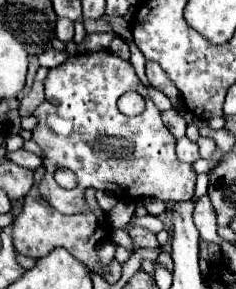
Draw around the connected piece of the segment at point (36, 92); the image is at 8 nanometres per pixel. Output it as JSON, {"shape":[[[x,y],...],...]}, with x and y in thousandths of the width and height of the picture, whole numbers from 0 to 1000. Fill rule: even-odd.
{"shape":[[[165,232],[165,246],[157,246],[157,260],[148,260],[148,287],[140,287],[131,315],[89,343],[89,363],[81,363],[81,398],[89,398],[89,405],[131,398],[131,391],[148,384],[148,370],[157,370],[157,363],[174,363],[174,349],[191,343],[191,329],[182,329],[182,273],[191,273],[199,246],[208,246],[208,239]]]}

